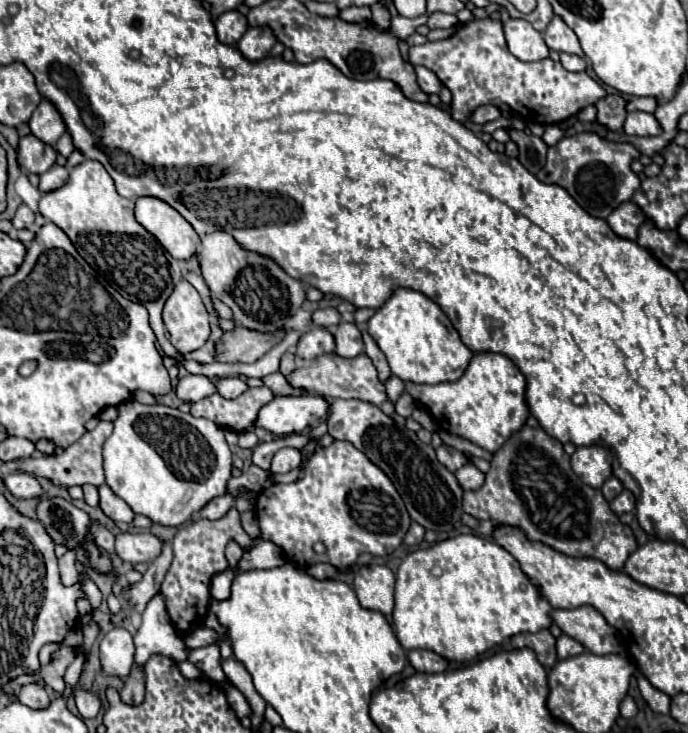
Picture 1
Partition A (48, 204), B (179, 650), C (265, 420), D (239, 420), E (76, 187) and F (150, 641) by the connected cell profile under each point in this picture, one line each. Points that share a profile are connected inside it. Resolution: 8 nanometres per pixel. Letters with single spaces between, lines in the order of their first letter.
A E
B F
C
D

